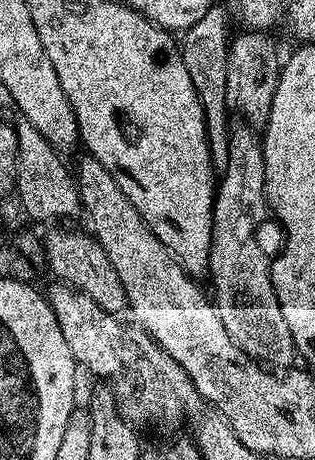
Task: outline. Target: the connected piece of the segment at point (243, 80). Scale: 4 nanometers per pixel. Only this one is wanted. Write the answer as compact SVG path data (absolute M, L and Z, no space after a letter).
M249 30L235 33L230 43L227 60L227 96L233 109L241 114L251 126L265 127L272 112L273 97L276 96L280 57L269 33L261 30Z

